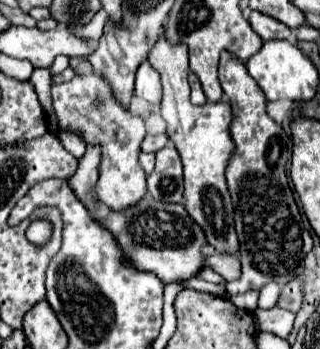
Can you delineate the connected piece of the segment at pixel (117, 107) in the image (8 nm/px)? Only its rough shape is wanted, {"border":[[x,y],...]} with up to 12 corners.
{"border":[[93,71],[51,83],[59,129],[101,147],[99,203],[147,193],[145,121]]}

